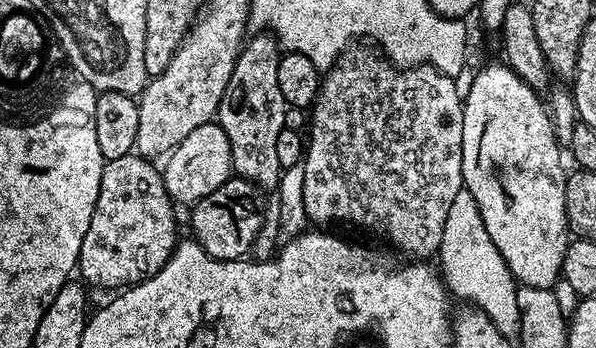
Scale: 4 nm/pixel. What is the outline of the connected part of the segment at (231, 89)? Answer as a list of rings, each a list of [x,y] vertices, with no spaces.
[[[261,31],[253,36],[241,47],[215,121],[231,143],[233,173],[256,185],[258,190],[273,191],[283,172],[279,163],[279,131],[287,128],[287,106],[283,91],[279,91],[279,59],[283,50],[272,32]]]

